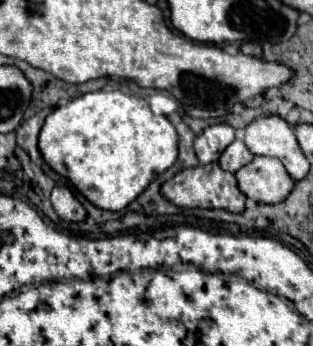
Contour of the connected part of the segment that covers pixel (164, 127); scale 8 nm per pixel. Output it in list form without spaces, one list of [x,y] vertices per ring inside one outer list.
[[[100,90],[88,92],[70,100],[66,106],[54,108],[40,130],[38,148],[46,164],[60,176],[68,178],[84,198],[102,210],[116,212],[124,210],[132,200],[136,200],[136,196],[148,188],[156,174],[166,172],[176,162],[178,132],[166,116],[152,114],[144,98],[136,98],[120,90]]]

